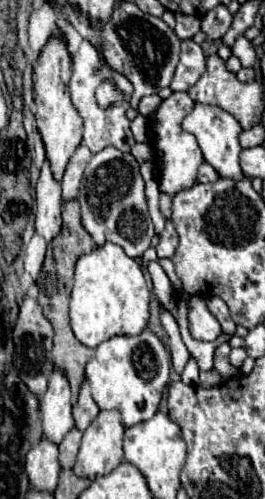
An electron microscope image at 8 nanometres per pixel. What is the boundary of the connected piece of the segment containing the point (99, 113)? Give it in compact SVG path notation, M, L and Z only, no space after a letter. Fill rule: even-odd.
M83 41L77 55L72 57L72 75L69 81L69 93L71 93L71 103L77 109L79 117L83 119L83 145L89 147L91 153L99 153L105 147L115 147L123 153L127 153L135 139L131 135L129 129L129 119L125 117L125 111L129 109L129 97L131 97L131 83L127 83L127 79L123 75L119 75L117 71L99 71L99 75L95 75L95 63L99 63L99 53L95 51L95 47L89 41ZM103 81L113 81L117 91L123 95L123 101L119 105L109 105L109 107L99 107L97 99L95 99L95 89L97 85L101 85Z

